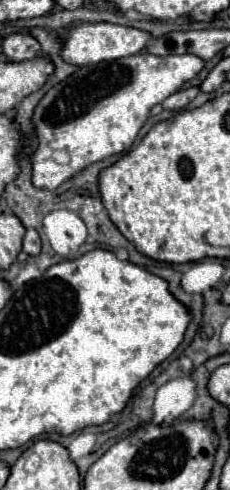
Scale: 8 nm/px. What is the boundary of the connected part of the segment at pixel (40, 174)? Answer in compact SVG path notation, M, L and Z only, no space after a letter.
M134 54L126 58L118 58L112 62L98 62L78 68L72 76L68 76L64 82L50 88L40 104L34 110L34 126L40 140L38 150L30 156L32 160L32 184L38 188L56 190L64 180L78 174L82 168L90 166L92 162L98 162L102 158L108 158L112 154L126 152L144 122L150 116L150 108L154 104L160 104L164 98L174 94L182 88L188 80L192 80L204 66L202 58L196 58L194 54L182 54L182 56L152 56L152 54Z

